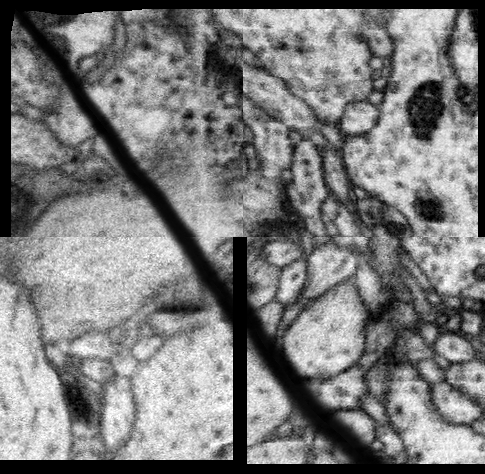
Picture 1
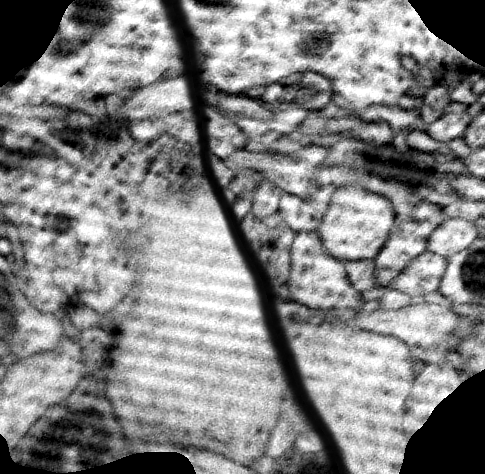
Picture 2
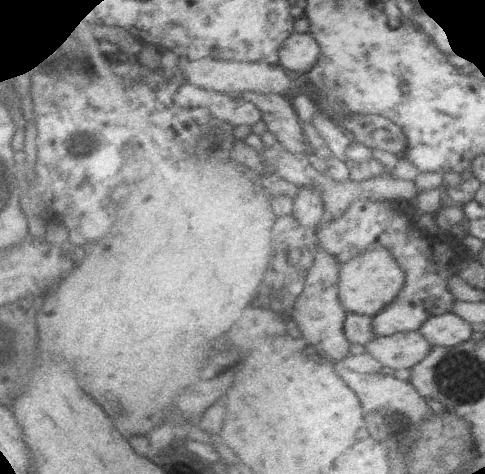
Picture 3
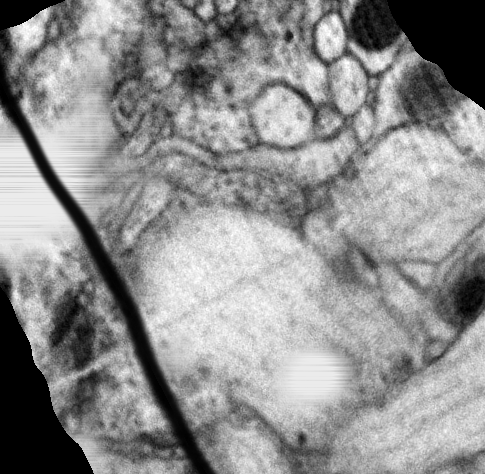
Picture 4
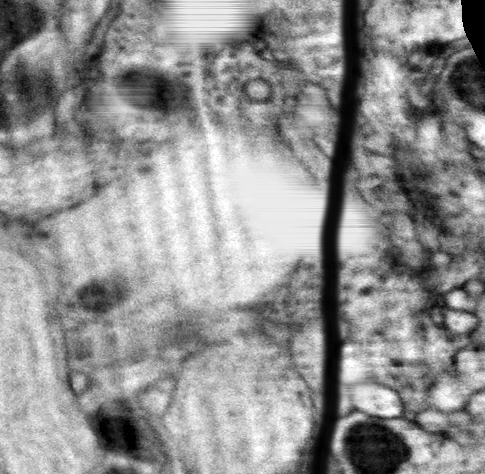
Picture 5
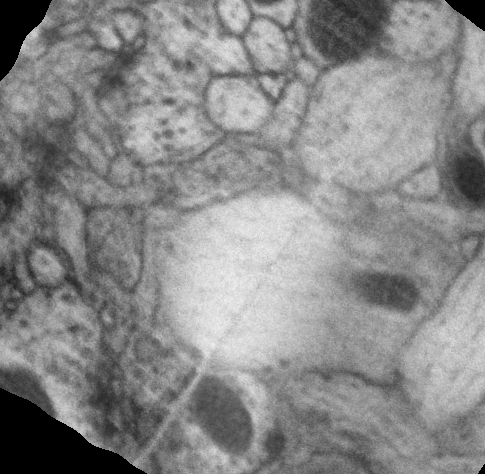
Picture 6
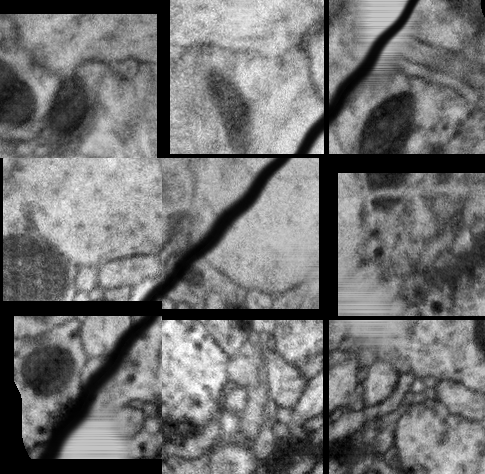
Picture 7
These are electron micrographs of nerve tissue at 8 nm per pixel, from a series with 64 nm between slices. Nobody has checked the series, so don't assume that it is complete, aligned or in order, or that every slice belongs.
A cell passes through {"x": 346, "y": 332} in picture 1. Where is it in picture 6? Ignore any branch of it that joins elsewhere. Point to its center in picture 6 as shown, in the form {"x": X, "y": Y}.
{"x": 236, "y": 104}

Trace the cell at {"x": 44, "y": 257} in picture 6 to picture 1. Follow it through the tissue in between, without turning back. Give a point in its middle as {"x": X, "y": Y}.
{"x": 360, "y": 119}

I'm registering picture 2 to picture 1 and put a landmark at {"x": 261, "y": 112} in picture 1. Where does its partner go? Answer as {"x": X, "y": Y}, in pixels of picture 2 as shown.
{"x": 164, "y": 118}

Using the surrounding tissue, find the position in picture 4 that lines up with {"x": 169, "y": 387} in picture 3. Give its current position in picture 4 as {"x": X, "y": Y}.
{"x": 383, "y": 316}

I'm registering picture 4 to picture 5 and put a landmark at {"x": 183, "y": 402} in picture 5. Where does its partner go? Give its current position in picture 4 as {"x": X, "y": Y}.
{"x": 415, "y": 249}

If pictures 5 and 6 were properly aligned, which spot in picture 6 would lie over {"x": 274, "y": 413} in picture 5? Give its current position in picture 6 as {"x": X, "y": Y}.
{"x": 349, "y": 100}

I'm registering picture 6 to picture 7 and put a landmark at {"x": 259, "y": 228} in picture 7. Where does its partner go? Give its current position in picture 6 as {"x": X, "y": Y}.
{"x": 212, "y": 261}

